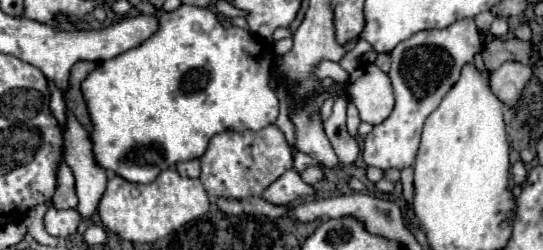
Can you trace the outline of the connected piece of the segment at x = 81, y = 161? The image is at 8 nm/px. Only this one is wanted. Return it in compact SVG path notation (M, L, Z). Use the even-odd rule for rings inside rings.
M70 112L68 126L64 132L64 148L66 162L76 178L76 194L80 200L78 212L84 220L88 220L106 190L106 172L94 162L90 136Z

